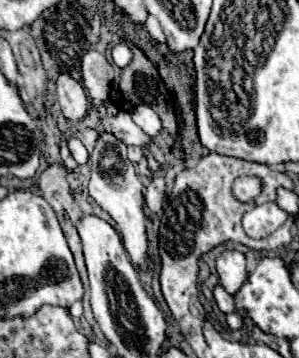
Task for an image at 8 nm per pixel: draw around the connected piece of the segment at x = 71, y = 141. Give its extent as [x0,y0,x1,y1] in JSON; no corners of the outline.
[68,138,88,164]

